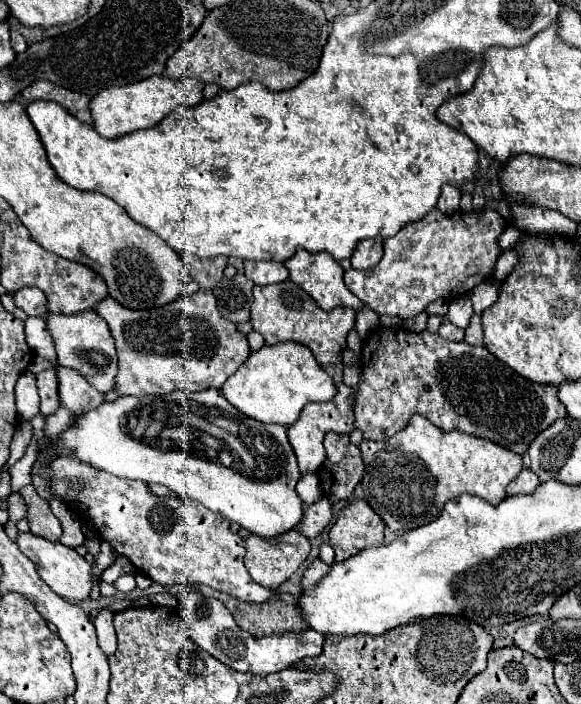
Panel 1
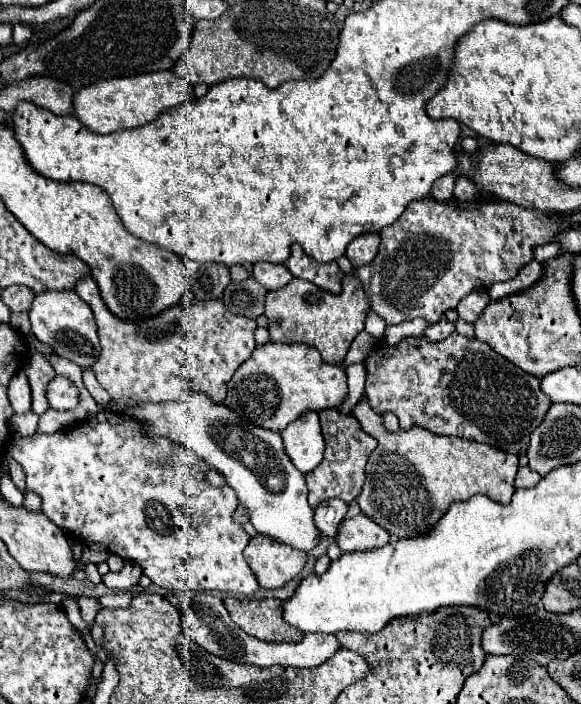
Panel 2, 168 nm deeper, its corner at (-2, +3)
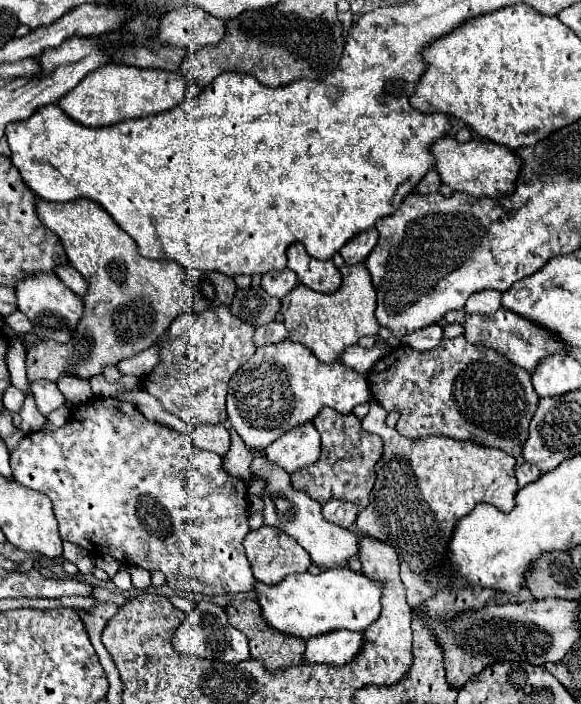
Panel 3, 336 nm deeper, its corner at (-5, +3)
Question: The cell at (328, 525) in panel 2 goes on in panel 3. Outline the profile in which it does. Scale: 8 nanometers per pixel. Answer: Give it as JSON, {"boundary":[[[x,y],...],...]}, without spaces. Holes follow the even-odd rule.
{"boundary":[[[332,498],[322,506],[322,516],[332,524],[338,524],[342,528],[350,528],[352,522],[356,522],[358,506],[352,504],[352,502]]]}

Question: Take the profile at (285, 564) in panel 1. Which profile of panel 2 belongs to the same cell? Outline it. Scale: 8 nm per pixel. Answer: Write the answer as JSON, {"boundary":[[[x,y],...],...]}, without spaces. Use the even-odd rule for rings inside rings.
{"boundary":[[[261,534],[249,540],[243,556],[251,566],[259,586],[263,588],[283,586],[285,582],[295,578],[307,562],[307,554],[303,550],[291,548],[289,544]]]}

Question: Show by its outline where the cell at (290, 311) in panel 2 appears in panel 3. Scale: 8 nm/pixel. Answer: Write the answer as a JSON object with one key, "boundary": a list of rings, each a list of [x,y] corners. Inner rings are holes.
{"boundary":[[[360,262],[356,266],[342,266],[342,286],[332,294],[314,292],[304,284],[298,284],[288,296],[282,298],[280,314],[284,318],[284,326],[288,330],[290,342],[300,342],[310,348],[322,362],[332,364],[338,362],[348,346],[358,344],[362,336],[372,334],[376,342],[382,340],[378,333],[378,320],[374,316],[376,310],[376,292],[370,280],[368,268]]]}

